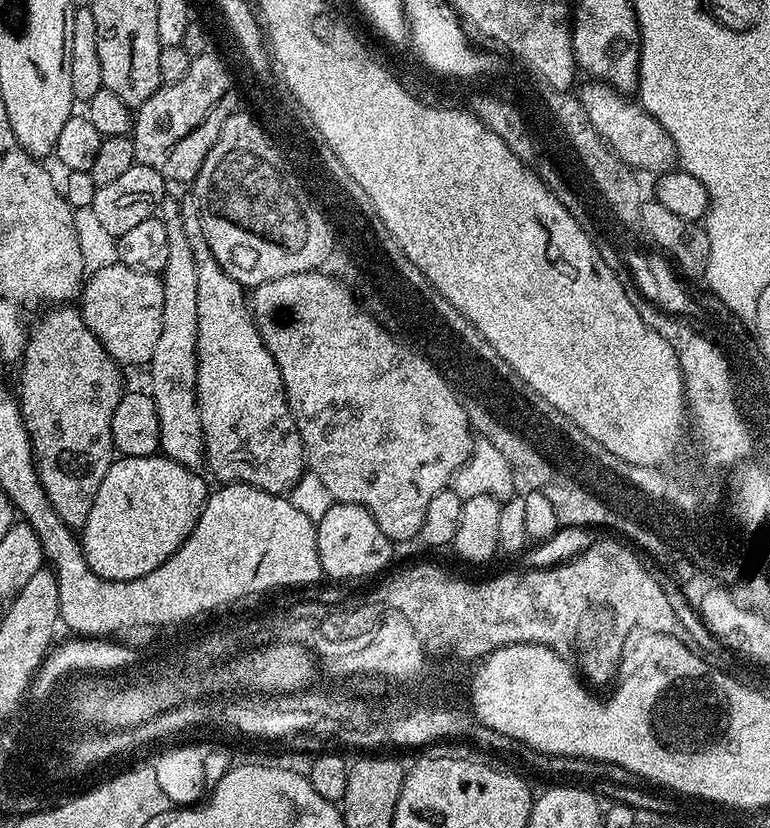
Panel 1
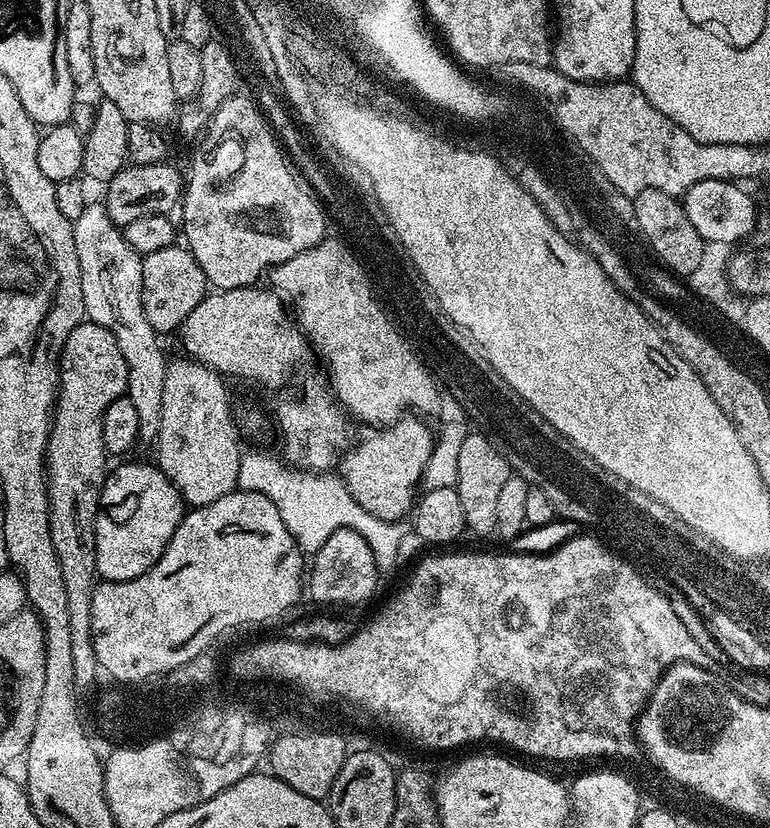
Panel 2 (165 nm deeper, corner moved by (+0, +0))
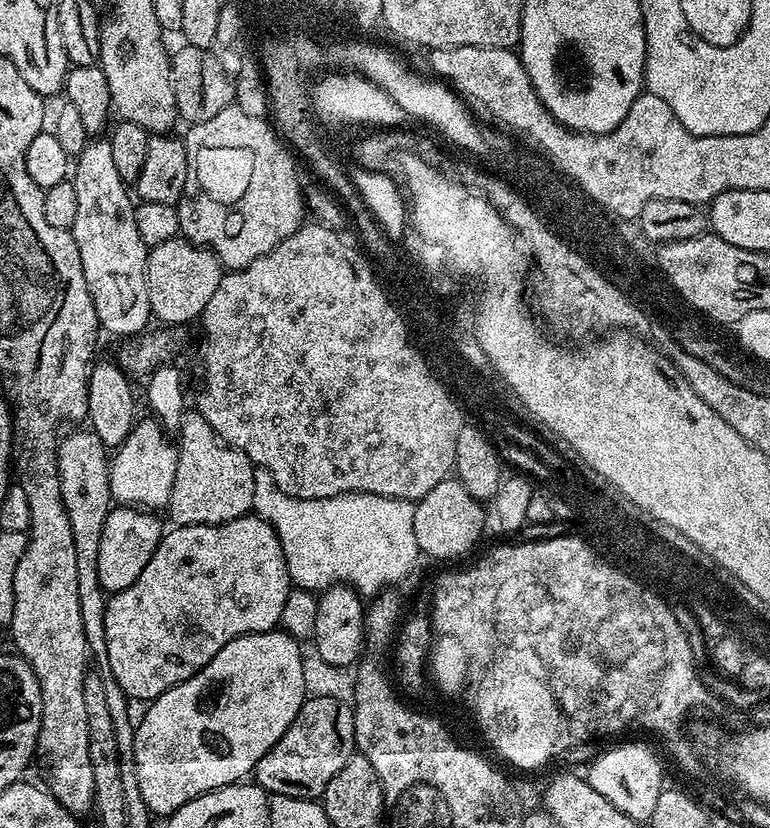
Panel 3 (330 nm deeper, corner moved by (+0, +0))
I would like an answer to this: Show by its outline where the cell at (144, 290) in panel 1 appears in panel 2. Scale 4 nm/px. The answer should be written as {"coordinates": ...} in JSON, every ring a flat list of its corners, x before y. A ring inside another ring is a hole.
{"coordinates":[[173,246,166,250,154,250,154,254,142,259,142,306,146,310,146,322,154,326,157,334,175,333,186,318,186,314,190,314,190,310,198,306,198,302,204,299,209,288,210,285,202,274,202,266,198,266,198,262,187,247]]}

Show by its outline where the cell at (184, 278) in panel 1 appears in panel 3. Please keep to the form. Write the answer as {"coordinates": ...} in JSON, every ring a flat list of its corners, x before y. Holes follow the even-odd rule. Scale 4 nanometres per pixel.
{"coordinates":[[195,410,185,411,178,429,178,470,174,470,174,490,168,499,166,515,173,525,225,524,252,512,256,468,236,448,230,448]]}

